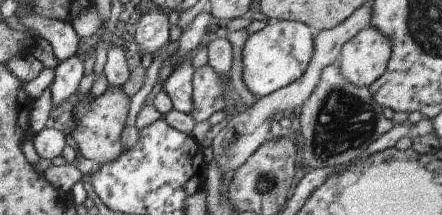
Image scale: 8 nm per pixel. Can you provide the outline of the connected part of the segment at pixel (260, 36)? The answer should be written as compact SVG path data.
M268 21L264 28L247 37L241 50L242 81L255 98L297 80L307 68L313 54L314 32L301 21Z

